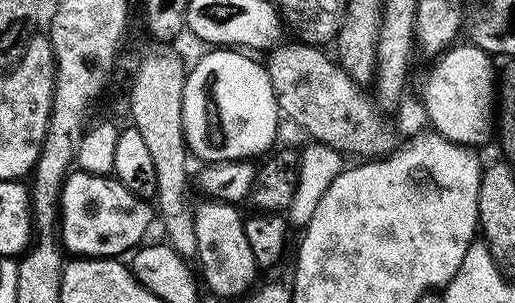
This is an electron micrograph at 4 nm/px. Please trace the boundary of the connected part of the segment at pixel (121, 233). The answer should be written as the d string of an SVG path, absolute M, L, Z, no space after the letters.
M72 170L60 191L58 240L63 251L76 258L120 258L145 239L152 216L154 220L153 205L133 194L121 180Z

